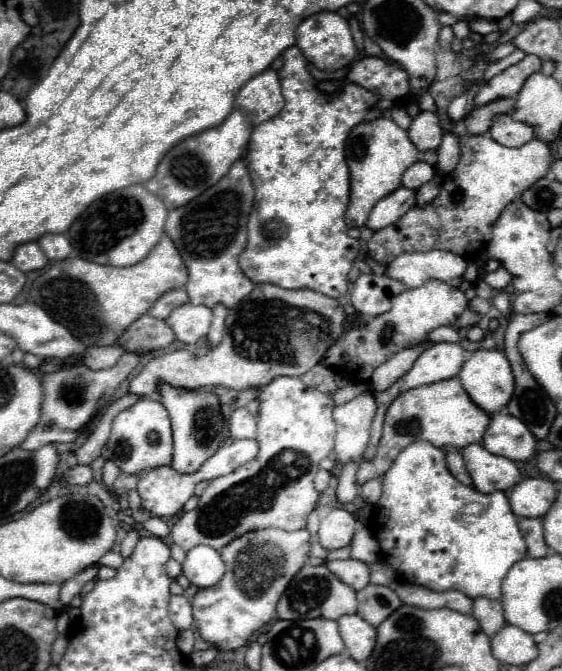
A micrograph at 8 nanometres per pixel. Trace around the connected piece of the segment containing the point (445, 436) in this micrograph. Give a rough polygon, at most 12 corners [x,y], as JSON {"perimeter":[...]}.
{"perimeter":[[459,378],[419,386],[389,406],[359,484],[381,478],[415,440],[481,442],[489,414]]}

